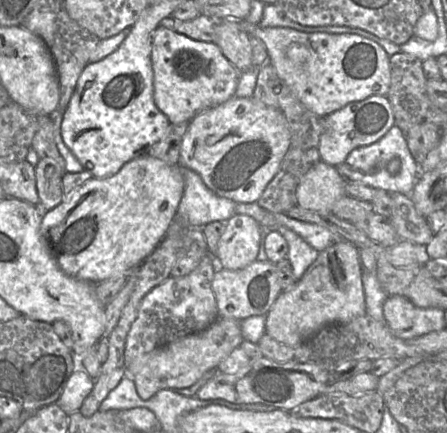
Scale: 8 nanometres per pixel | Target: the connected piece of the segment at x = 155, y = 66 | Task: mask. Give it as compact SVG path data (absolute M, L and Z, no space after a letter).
M159 26L151 36L154 101L171 124L187 123L200 113L235 96L240 72L223 55L217 44L199 42Z

